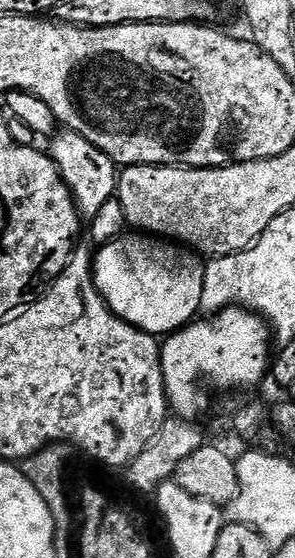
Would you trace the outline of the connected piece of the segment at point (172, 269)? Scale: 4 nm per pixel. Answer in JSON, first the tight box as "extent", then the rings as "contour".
{"extent":[94,233,206,337],"contour":[[[123,233],[111,243],[101,244],[94,256],[94,284],[109,305],[110,312],[155,337],[174,334],[202,311],[200,297],[204,293],[205,272],[206,263],[193,250],[142,233]]]}

